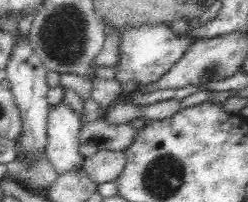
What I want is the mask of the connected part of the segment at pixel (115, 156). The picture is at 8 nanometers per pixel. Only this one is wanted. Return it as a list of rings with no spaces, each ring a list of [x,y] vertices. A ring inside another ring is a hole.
[[[102,150],[85,159],[83,171],[97,185],[114,181],[126,166],[126,157],[122,151]]]

